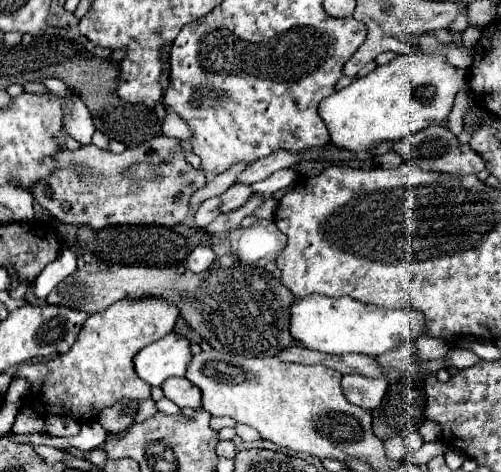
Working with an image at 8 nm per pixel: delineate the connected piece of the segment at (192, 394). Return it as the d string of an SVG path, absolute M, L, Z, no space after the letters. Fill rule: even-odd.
M170 377L162 383L162 391L164 395L176 403L180 409L184 407L192 407L198 409L200 407L200 399L202 393L196 389L196 385L192 385L186 377Z

